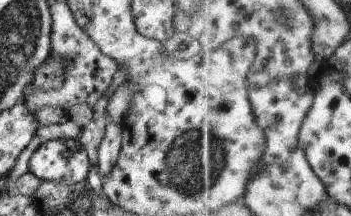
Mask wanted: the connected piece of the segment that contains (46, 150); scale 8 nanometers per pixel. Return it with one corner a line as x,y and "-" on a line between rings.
76,139
42,143
29,158
27,170
42,181
78,184
87,181
89,158

